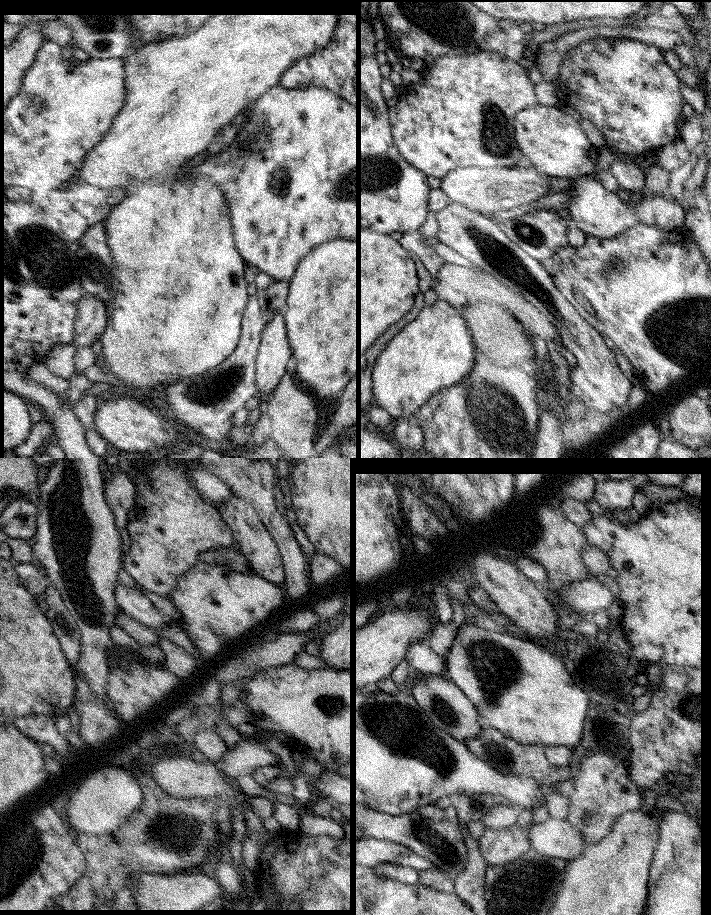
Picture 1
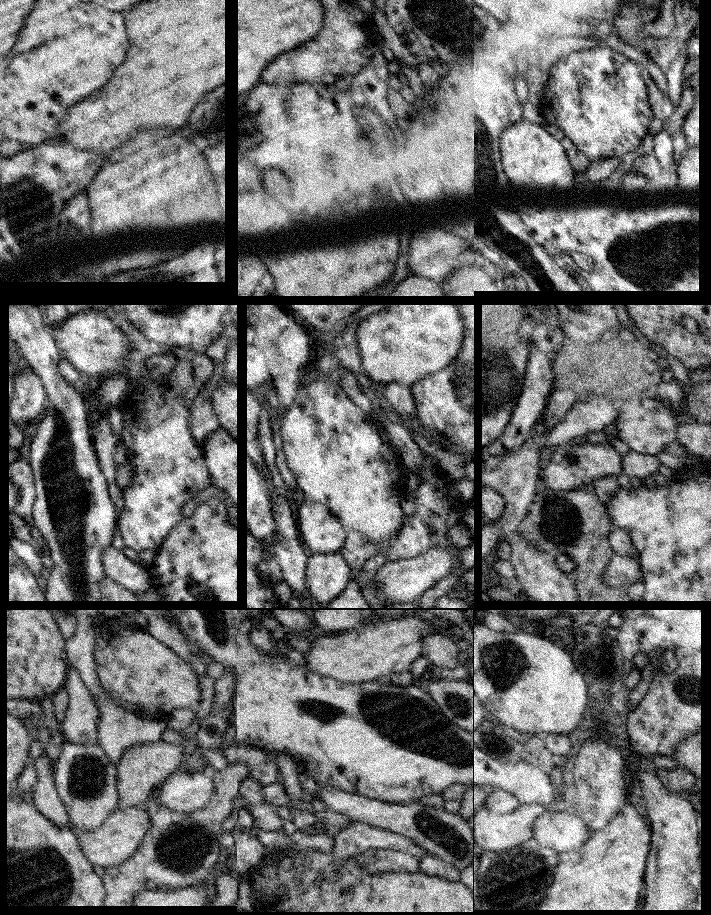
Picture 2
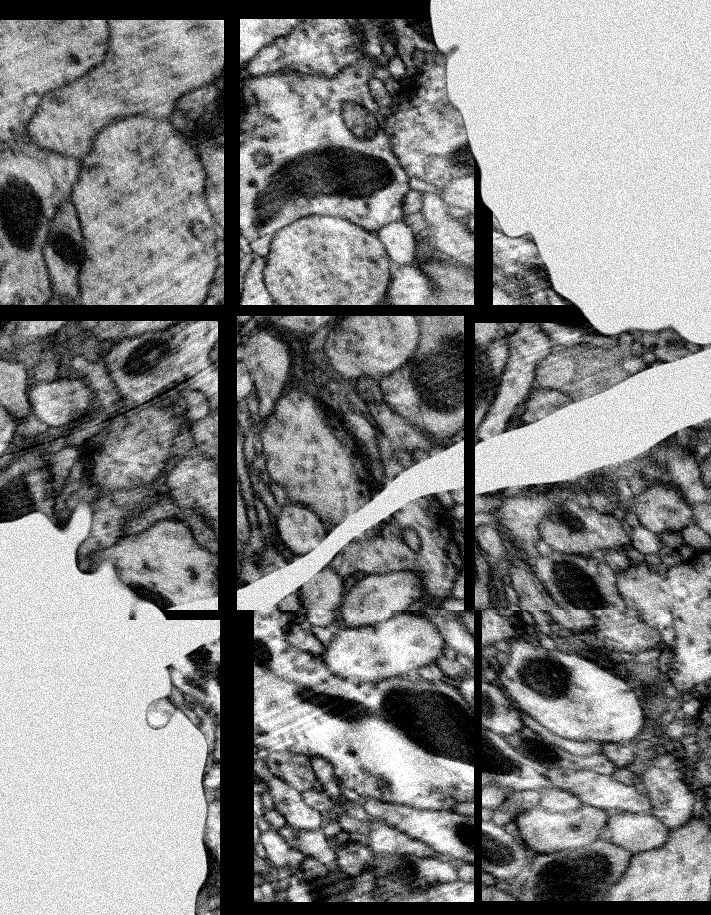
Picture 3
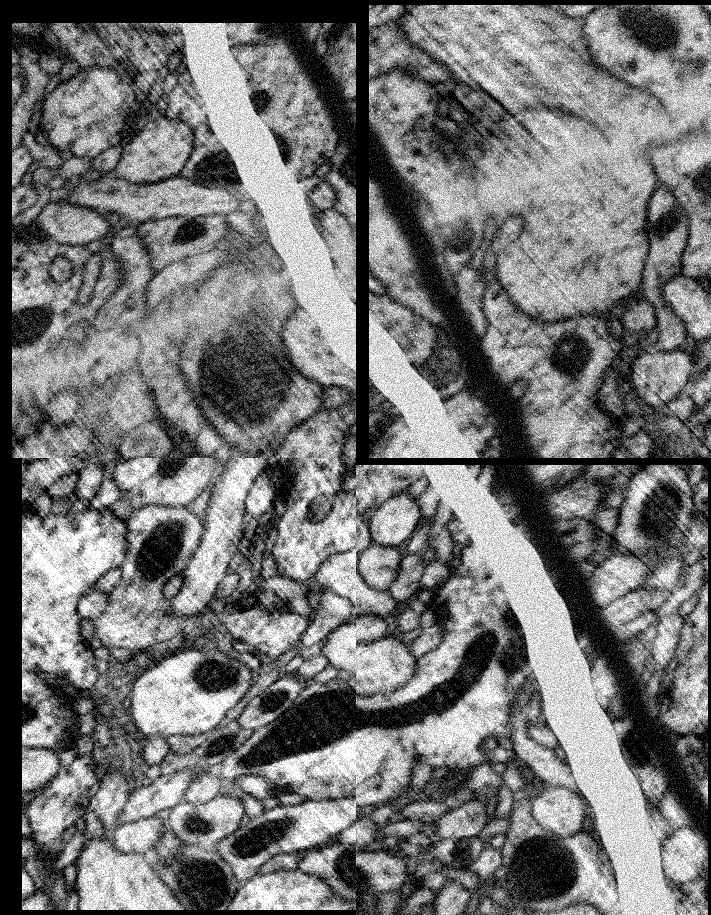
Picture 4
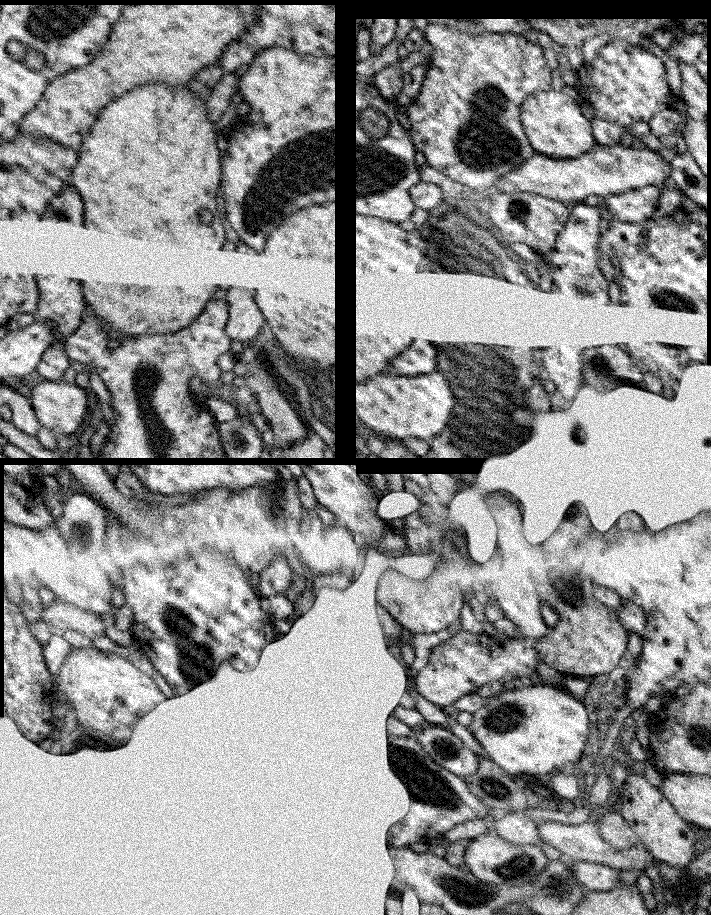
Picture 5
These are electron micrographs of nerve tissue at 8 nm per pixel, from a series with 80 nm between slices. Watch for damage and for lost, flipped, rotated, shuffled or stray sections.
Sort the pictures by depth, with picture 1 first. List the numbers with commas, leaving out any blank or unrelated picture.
1, 2, 3, 4, 5

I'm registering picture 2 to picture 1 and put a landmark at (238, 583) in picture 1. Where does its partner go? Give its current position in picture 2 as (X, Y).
(223, 536)

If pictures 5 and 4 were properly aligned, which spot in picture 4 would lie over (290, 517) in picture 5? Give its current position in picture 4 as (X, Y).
(484, 473)

